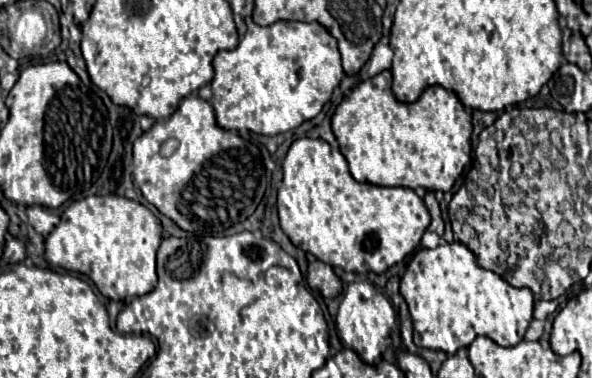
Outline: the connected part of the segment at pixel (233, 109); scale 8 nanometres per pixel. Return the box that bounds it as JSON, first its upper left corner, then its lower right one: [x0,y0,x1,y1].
[212,22,344,136]

